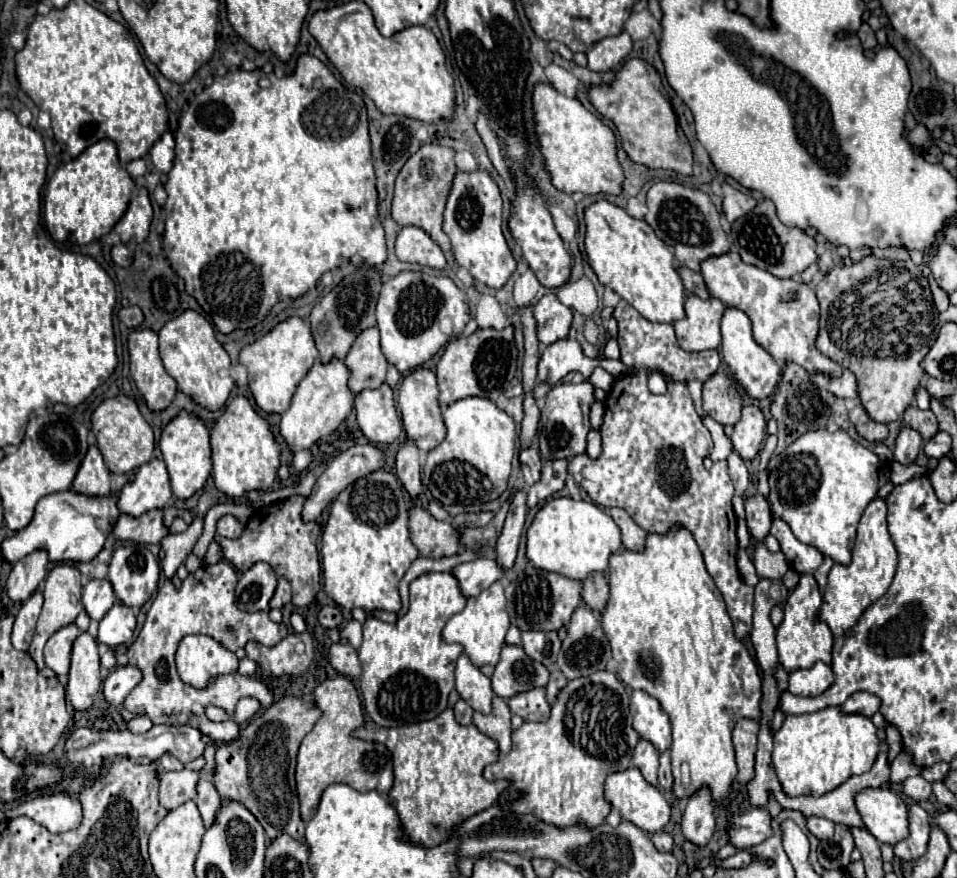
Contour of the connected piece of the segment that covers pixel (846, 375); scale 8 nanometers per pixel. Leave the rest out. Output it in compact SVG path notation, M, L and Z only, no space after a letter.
M843 369L841 377L827 377L821 373L811 373L809 375L813 379L813 383L817 383L817 387L837 395L837 397L857 397L857 381L855 375L849 369Z

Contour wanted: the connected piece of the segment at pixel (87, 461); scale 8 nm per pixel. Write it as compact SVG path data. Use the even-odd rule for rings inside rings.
M91 445L85 459L81 461L81 467L73 479L73 491L83 495L107 495L111 493L109 485L111 473L103 461L103 455L97 445Z

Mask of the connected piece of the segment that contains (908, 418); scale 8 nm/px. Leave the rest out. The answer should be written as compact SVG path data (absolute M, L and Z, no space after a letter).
M911 405L911 407L905 409L905 413L903 413L903 421L905 421L905 425L917 429L925 441L927 441L929 437L933 437L935 431L939 429L939 427L937 427L937 419L935 419L935 415L933 415L929 409L923 411L923 409L915 407L915 405Z

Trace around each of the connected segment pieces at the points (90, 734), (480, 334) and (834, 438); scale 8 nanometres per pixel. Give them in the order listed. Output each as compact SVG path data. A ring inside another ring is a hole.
M153 725L147 733L143 735L135 735L131 731L101 731L95 733L89 727L79 727L75 729L69 737L67 737L67 751L65 751L65 759L69 765L75 767L97 767L99 763L111 763L117 761L119 757L131 757L135 761L157 761L163 753L171 753L175 755L181 763L187 763L195 757L199 757L205 749L205 743L201 741L201 731L197 731L195 727L189 725Z
M507 325L505 329L477 329L469 337L453 339L445 353L439 359L435 369L437 383L439 383L439 401L441 407L447 407L463 397L487 397L497 401L497 397L509 389L511 379L515 377L517 369L517 347L513 339L513 327Z
M817 429L817 431L807 431L801 435L797 441L793 441L783 453L779 453L779 465L769 473L769 505L773 517L783 519L793 535L801 543L809 543L817 547L823 555L831 557L835 563L849 563L851 559L851 549L855 541L855 531L859 517L867 503L877 497L879 487L883 487L889 481L887 467L879 461L879 457L851 439L847 431L837 429L835 433L829 433L827 429Z

